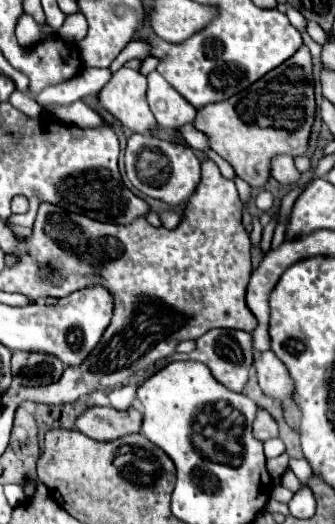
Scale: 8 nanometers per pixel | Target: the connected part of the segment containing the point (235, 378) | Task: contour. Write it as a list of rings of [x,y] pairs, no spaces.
[[[212,329],[208,331],[206,335],[202,335],[198,341],[196,341],[196,349],[188,355],[184,353],[174,353],[170,357],[164,359],[164,365],[172,363],[172,361],[200,361],[204,363],[216,381],[220,381],[224,387],[228,387],[230,391],[236,391],[240,393],[242,387],[248,383],[248,377],[250,377],[250,369],[254,365],[254,355],[256,355],[256,349],[252,347],[252,335],[248,331],[238,331],[238,329]]]

